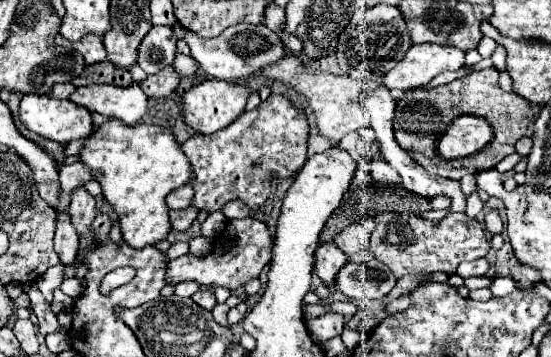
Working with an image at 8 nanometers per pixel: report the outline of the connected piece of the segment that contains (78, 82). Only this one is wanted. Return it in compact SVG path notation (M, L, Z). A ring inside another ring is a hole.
M99 62L85 66L83 74L73 80L75 86L89 86L89 84L117 84L117 86L129 86L133 84L131 74L127 70L121 70L113 66L111 62Z

